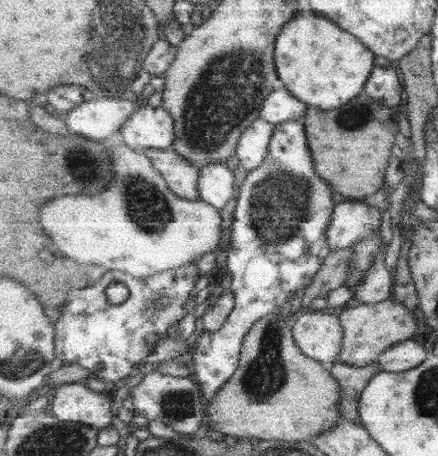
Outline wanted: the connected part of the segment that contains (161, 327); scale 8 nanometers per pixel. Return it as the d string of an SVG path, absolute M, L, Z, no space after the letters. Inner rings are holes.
M198 263L158 272L147 280L135 278L135 276L119 272L119 270L111 270L103 276L101 284L91 286L91 288L83 288L83 290L73 289L73 292L68 294L68 301L60 309L61 316L55 323L56 358L86 368L90 377L101 379L107 382L109 386L123 382L127 376L136 373L135 365L145 364L145 358L149 354L153 354L153 350L157 348L157 342L167 338L169 328L179 326L179 322L189 314L185 309L185 302L191 298L191 292L195 290L198 274ZM113 282L121 282L128 288L129 296L125 302L111 304L107 300L105 290Z

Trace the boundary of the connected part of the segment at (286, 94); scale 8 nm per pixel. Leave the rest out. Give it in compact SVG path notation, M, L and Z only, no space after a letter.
M283 88L265 98L261 106L260 118L276 126L290 121L305 122L308 108L309 106L299 102L289 90Z

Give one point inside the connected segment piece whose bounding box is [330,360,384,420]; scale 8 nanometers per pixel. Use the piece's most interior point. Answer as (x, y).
(352, 379)

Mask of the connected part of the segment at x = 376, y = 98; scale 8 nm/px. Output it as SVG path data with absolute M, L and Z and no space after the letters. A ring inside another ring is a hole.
M376 66L366 85L366 94L373 102L396 108L403 98L403 85L391 67Z

